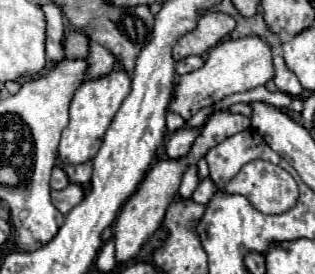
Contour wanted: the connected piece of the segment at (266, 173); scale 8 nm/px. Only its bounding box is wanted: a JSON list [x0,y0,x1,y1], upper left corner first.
[223,161,297,215]

